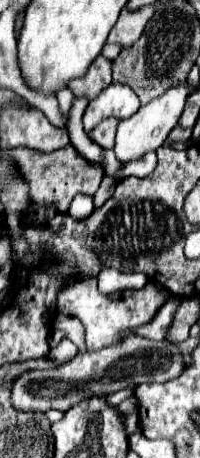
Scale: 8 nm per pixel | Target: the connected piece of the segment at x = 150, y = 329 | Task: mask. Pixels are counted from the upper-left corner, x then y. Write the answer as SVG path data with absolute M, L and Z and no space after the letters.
M171 296L163 304L163 308L157 312L157 316L149 324L141 326L137 330L137 334L145 336L149 340L167 340L167 332L171 330L171 324L173 324L173 318L175 318L175 312L177 312L179 304L181 304L181 300L175 298L175 296Z

